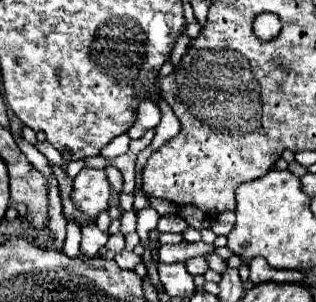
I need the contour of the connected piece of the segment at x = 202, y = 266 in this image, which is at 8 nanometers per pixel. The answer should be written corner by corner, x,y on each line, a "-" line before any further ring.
194,257
194,261
186,261
186,267
188,267
188,273
194,277
204,275
208,271
208,261
202,257

